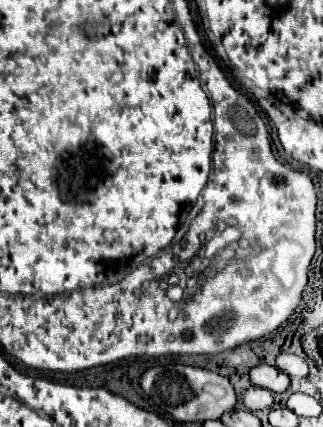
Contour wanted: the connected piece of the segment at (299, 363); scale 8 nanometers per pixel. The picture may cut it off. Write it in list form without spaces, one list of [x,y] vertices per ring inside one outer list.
[[[279,354],[277,366],[289,376],[297,376],[297,378],[307,376],[307,362],[295,354]]]

